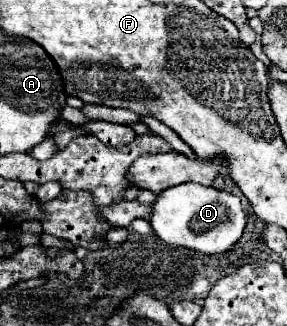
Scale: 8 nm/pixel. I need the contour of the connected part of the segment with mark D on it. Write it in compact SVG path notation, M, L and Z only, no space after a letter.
M178 184L158 194L152 208L150 224L156 236L168 246L182 246L198 254L212 256L228 252L242 238L246 212L242 210L240 198L230 192L202 184Z

